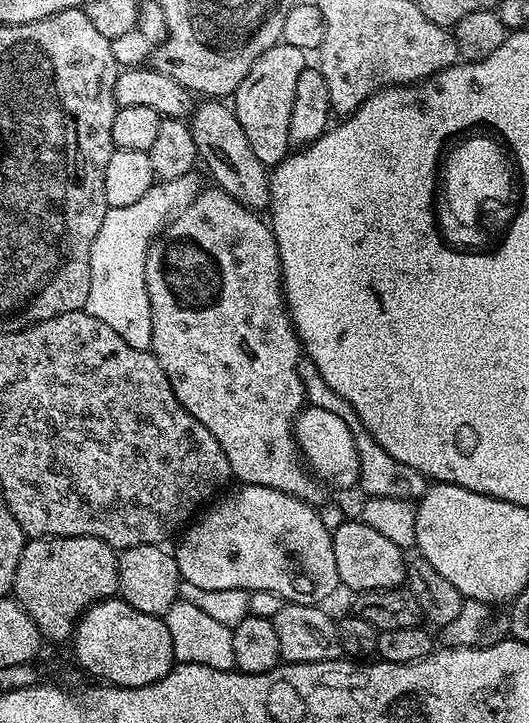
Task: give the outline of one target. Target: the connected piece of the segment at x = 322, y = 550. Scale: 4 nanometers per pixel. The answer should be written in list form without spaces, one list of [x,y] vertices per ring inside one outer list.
[[[253,484],[237,485],[236,489],[225,494],[208,506],[209,510],[200,520],[187,525],[179,537],[177,548],[174,548],[173,556],[185,583],[202,590],[270,591],[287,603],[315,605],[325,603],[324,600],[336,588],[339,589],[341,583],[334,561],[331,529],[325,526],[313,505],[272,487]]]

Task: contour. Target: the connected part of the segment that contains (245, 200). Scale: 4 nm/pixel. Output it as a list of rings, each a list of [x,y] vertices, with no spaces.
[[[204,98],[190,113],[190,127],[194,134],[194,146],[199,163],[208,167],[209,174],[216,179],[213,180],[215,187],[230,194],[230,198],[253,210],[267,209],[270,204],[269,169],[262,162],[258,162],[254,150],[250,150],[250,142],[246,142],[246,130],[242,130],[235,111],[224,104],[227,103],[216,98]]]

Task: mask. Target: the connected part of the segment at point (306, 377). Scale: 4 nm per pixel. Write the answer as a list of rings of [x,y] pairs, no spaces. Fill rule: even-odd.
[[[301,358],[298,362],[298,374],[302,378],[305,401],[311,407],[328,408],[334,414],[338,414],[338,418],[342,418],[342,422],[346,422],[350,434],[354,434],[354,446],[358,446],[358,466],[360,467],[359,491],[364,491],[364,496],[368,498],[381,496],[411,502],[419,501],[420,497],[424,495],[424,491],[430,487],[425,476],[418,470],[410,470],[410,466],[406,466],[406,462],[398,462],[398,458],[386,454],[386,450],[382,450],[382,446],[378,446],[378,442],[374,442],[370,430],[366,430],[366,426],[362,426],[362,418],[358,418],[354,406],[350,406],[350,402],[346,402],[346,398],[342,398],[342,394],[330,390],[326,378],[322,378],[322,374],[318,374],[312,360]]]

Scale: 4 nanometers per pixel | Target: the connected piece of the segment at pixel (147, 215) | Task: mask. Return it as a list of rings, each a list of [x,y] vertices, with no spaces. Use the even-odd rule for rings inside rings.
[[[191,171],[182,178],[157,179],[131,206],[109,208],[102,227],[90,246],[90,294],[86,311],[98,322],[106,322],[122,342],[134,350],[149,351],[152,347],[152,315],[150,294],[146,294],[146,254],[152,238],[159,236],[164,225],[202,190],[202,183]]]

